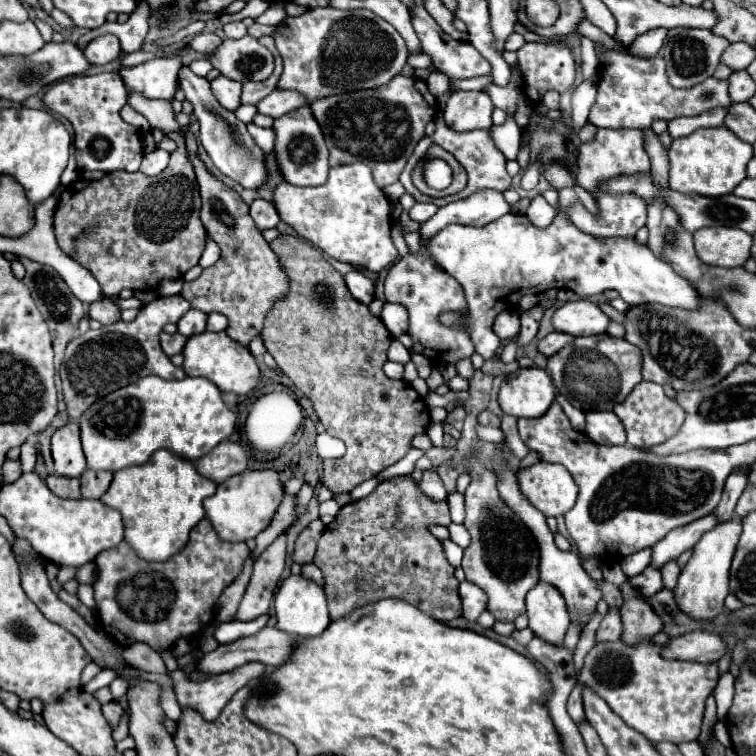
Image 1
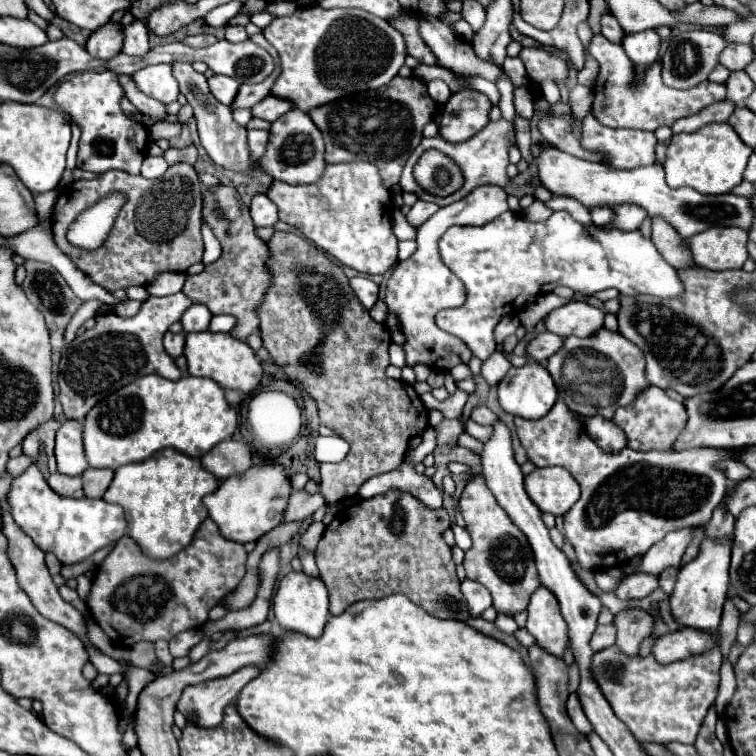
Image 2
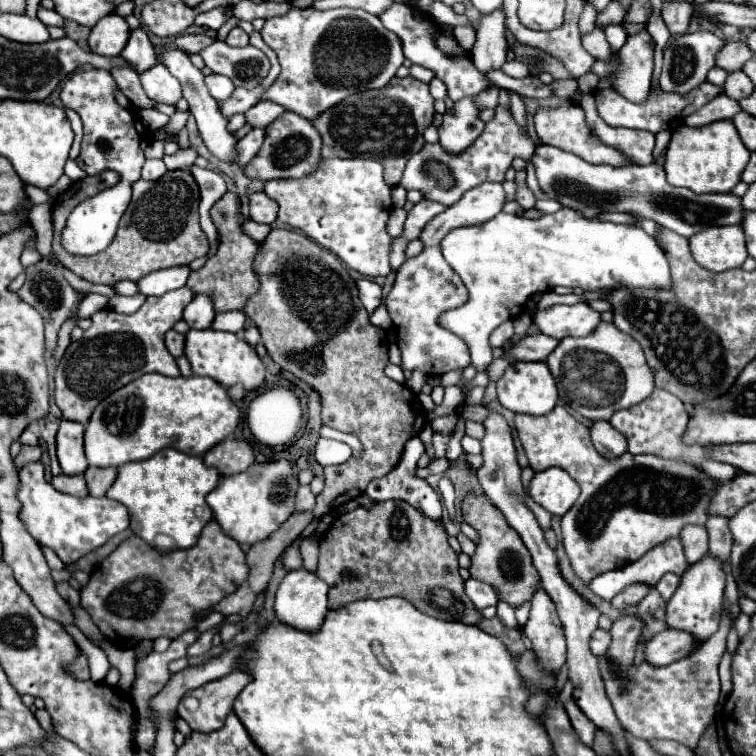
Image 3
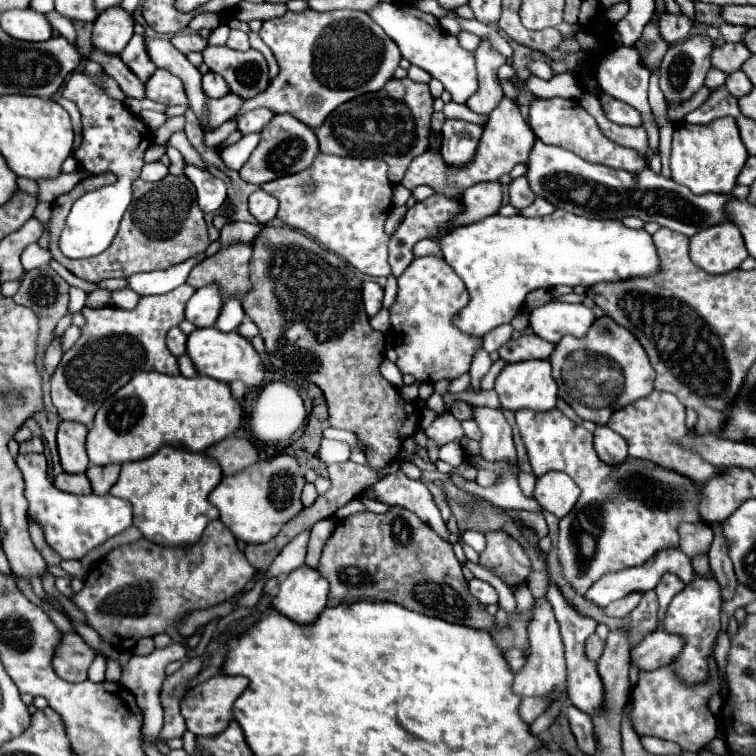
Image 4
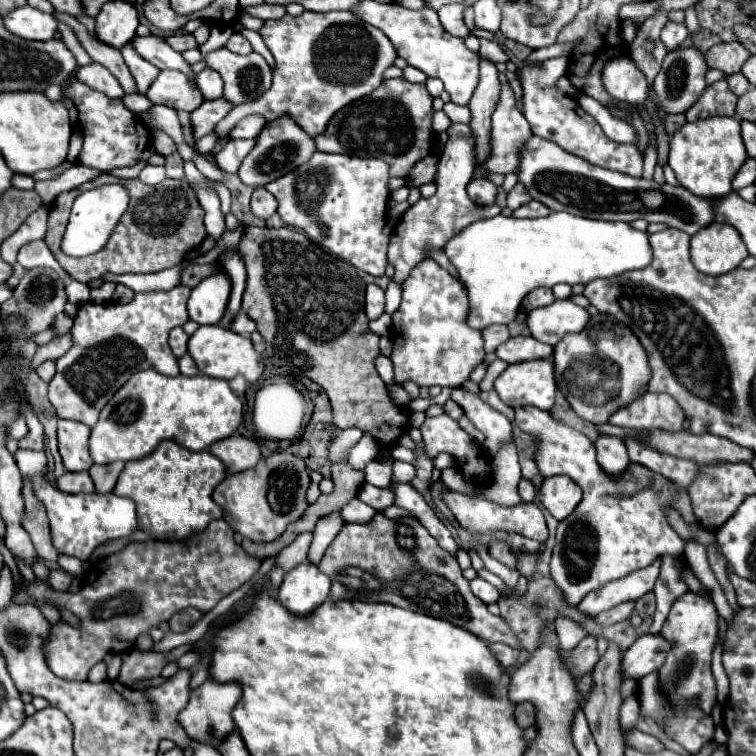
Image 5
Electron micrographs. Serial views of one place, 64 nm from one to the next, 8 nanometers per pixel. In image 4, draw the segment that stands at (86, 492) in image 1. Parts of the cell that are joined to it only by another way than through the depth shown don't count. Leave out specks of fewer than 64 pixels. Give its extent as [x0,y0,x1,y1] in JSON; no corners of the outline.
[86,464,120,494]

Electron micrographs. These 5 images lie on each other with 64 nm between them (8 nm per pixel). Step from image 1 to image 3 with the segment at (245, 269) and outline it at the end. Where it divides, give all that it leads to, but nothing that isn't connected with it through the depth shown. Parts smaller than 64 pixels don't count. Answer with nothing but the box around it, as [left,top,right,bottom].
[186,192,260,312]

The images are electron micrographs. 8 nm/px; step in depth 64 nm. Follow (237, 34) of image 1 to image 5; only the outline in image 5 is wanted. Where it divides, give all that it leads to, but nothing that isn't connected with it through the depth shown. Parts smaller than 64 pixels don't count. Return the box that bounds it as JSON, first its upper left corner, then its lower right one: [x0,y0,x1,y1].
[226,32,252,54]

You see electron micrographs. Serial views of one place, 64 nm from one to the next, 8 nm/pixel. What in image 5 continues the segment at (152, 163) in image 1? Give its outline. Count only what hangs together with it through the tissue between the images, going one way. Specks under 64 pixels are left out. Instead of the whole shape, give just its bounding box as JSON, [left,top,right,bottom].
[138,164,166,184]

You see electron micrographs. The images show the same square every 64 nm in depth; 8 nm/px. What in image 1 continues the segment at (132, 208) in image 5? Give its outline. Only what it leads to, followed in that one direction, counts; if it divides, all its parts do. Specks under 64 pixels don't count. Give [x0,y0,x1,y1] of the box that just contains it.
[54,138,208,324]

